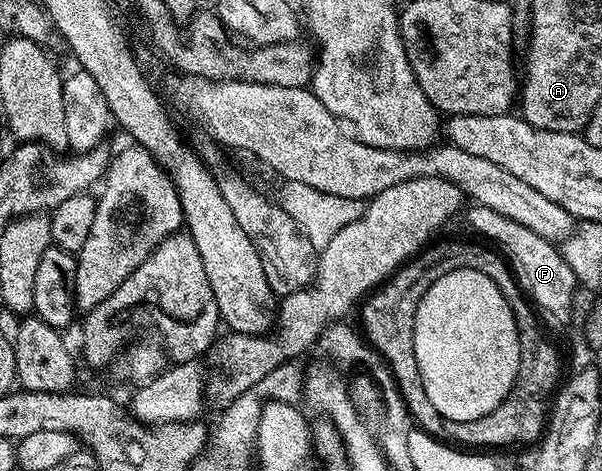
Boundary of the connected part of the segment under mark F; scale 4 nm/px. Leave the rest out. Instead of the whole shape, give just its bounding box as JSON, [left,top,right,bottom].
[471,204,580,325]

